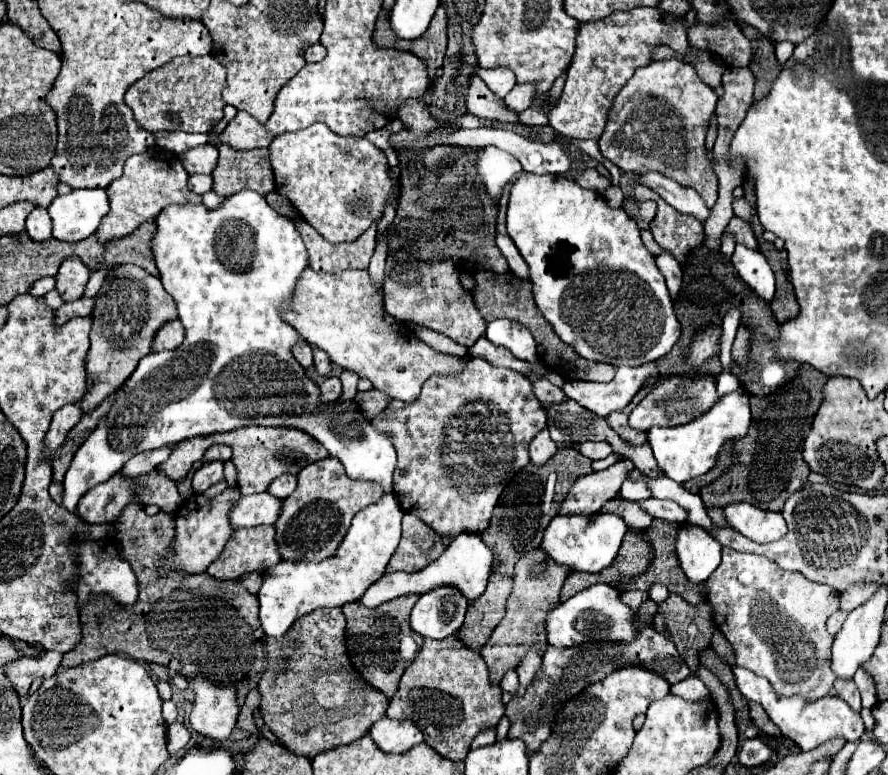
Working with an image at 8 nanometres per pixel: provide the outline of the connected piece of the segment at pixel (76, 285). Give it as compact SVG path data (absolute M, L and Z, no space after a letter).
M67 258L61 264L55 280L55 290L63 296L63 302L73 302L85 292L85 286L89 282L89 268L85 268L79 258Z

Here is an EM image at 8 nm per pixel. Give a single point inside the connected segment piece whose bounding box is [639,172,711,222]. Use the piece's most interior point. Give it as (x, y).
(686, 200)

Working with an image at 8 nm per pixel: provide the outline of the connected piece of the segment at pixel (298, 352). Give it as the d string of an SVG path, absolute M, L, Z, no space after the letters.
M305 342L305 344L295 344L293 348L293 356L295 360L303 366L303 368L309 368L313 364L313 356L311 356L311 346Z

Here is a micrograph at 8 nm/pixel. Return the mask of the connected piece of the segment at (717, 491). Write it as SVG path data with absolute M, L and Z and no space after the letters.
M803 364L799 368L799 376L779 388L775 394L765 398L751 396L753 422L749 434L741 440L735 440L735 464L721 478L703 486L699 492L707 508L725 508L731 502L745 500L757 508L781 512L785 500L807 482L809 466L803 460L801 442L805 442L813 424L813 416L823 402L825 382L827 376L823 372Z

